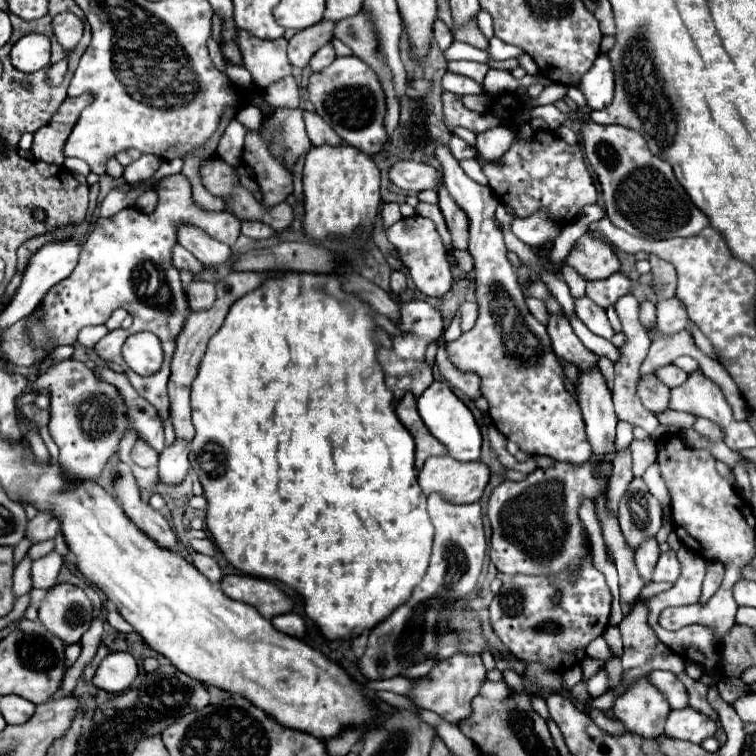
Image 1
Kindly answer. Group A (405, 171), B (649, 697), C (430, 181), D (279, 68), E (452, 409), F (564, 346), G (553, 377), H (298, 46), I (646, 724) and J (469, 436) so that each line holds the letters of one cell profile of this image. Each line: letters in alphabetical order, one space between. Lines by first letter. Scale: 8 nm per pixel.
A C
B I
D
E J
F
G
H

